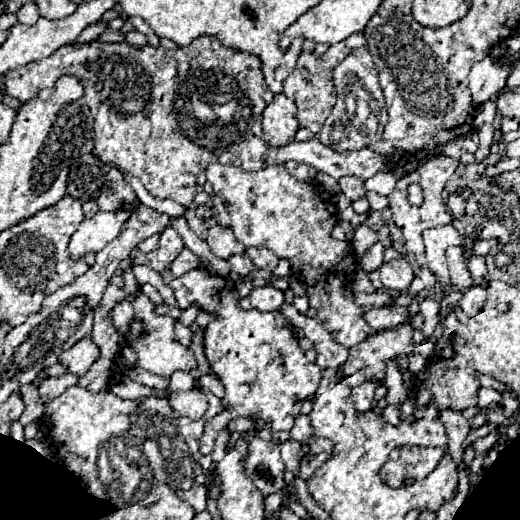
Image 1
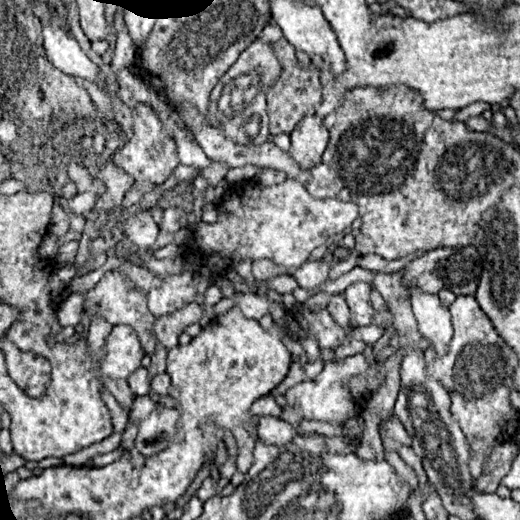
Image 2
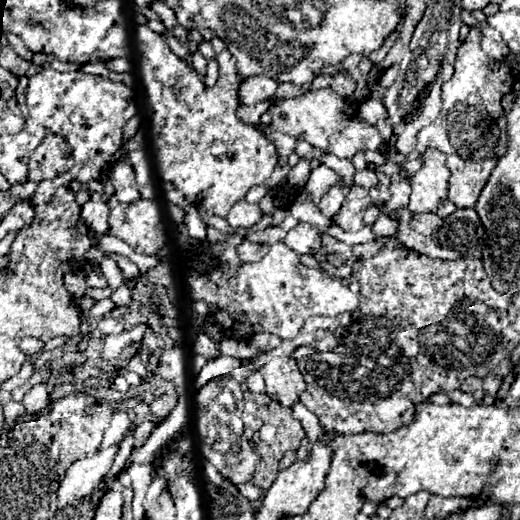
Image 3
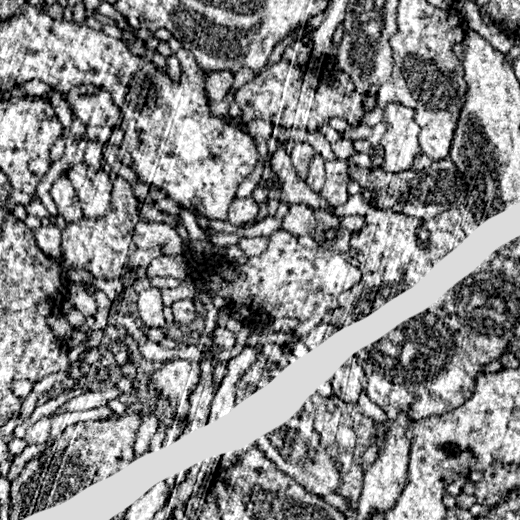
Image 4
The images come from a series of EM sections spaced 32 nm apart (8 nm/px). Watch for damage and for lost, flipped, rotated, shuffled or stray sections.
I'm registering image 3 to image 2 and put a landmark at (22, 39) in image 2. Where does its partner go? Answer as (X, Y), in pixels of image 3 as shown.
(34, 499)

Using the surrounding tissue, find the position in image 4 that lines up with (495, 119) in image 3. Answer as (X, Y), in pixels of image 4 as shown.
(452, 68)

